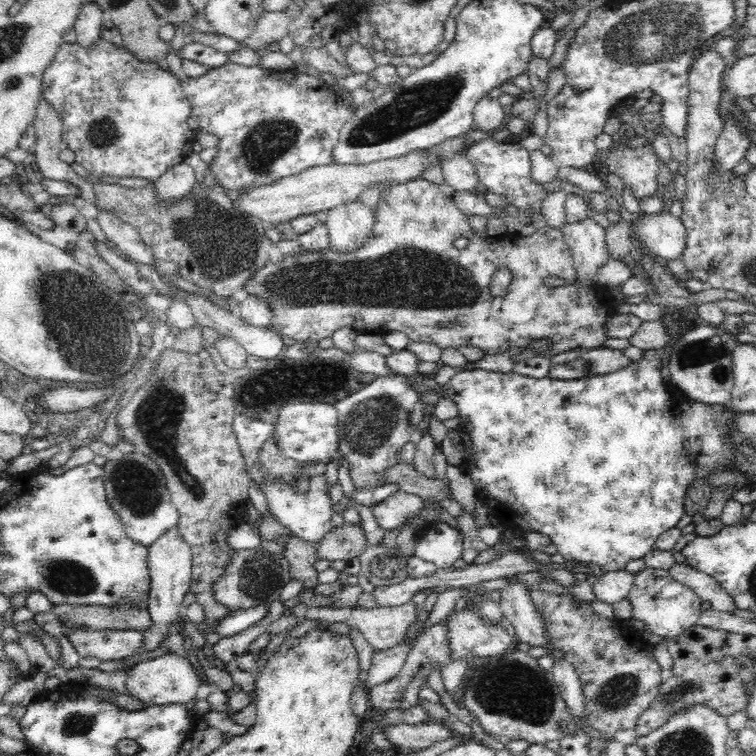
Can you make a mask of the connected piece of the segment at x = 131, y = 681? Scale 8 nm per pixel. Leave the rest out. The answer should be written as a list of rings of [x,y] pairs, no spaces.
[[[169,653],[153,660],[140,662],[127,671],[126,688],[136,700],[147,706],[164,706],[172,703],[186,704],[197,696],[201,682],[198,672],[187,658]]]

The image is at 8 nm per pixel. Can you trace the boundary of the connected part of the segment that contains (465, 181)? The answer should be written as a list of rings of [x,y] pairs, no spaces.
[[[459,153],[446,158],[441,165],[445,183],[457,192],[473,191],[479,185],[476,168]]]

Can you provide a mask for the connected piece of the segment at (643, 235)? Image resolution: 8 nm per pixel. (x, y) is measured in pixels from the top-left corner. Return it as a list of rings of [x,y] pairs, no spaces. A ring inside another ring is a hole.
[[[670,212],[640,213],[632,217],[632,226],[646,253],[665,263],[681,260],[687,232],[682,221]]]

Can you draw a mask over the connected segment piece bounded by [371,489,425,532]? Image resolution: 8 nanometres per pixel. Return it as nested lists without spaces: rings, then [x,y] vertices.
[[[398,489],[382,502],[371,507],[371,511],[376,524],[388,532],[404,525],[408,518],[418,515],[424,505],[425,502],[420,496]]]

